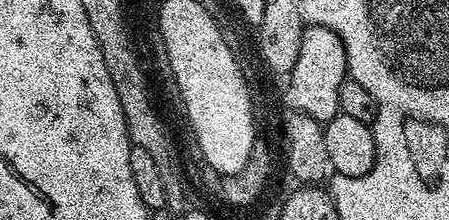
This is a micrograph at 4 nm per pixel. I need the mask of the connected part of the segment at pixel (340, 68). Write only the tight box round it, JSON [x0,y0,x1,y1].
[286,24,348,123]

